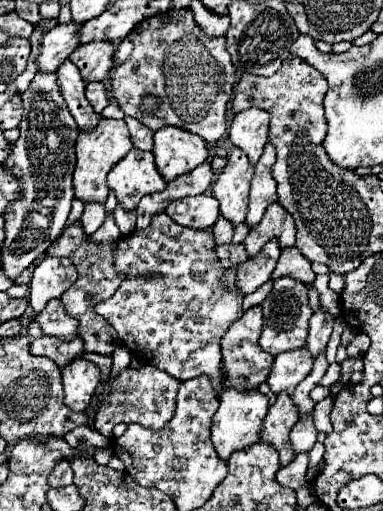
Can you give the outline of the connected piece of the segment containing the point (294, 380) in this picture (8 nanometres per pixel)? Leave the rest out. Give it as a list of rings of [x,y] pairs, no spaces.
[[[305,347],[285,351],[283,355],[275,355],[271,373],[267,377],[267,385],[271,387],[273,393],[287,391],[291,395],[293,389],[311,373],[311,367],[313,357]]]

